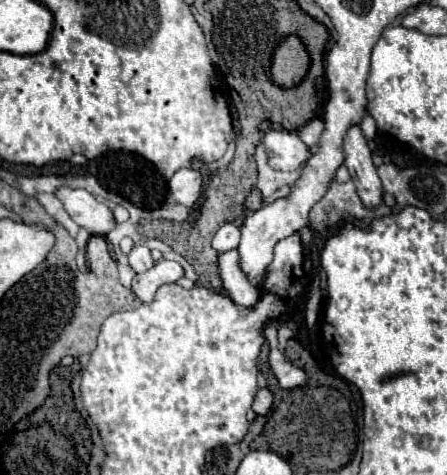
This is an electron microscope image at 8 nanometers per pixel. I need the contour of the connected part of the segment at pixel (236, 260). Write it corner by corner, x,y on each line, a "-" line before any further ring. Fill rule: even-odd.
232,248
228,252
218,254
218,270
222,278
222,286
230,292
230,296
242,304
242,306
252,306
258,300
258,288
254,288
240,268
240,256
238,248

